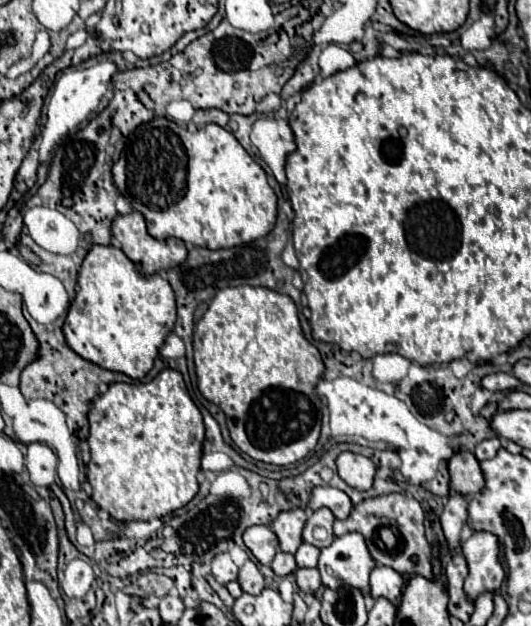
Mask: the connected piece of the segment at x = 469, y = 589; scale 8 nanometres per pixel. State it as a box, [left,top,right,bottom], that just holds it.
[461,532,505,602]

